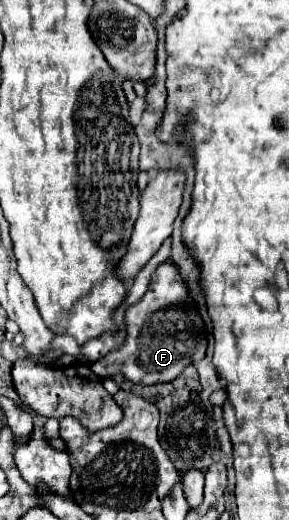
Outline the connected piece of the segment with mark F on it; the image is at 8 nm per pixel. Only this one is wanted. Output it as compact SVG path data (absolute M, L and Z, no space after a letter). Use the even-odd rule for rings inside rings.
M163 261L151 275L147 293L125 309L127 337L121 349L91 365L99 377L113 377L117 371L125 373L131 383L155 385L173 381L189 363L201 361L207 351L207 329L197 313L197 305L189 295L179 267L173 261Z

